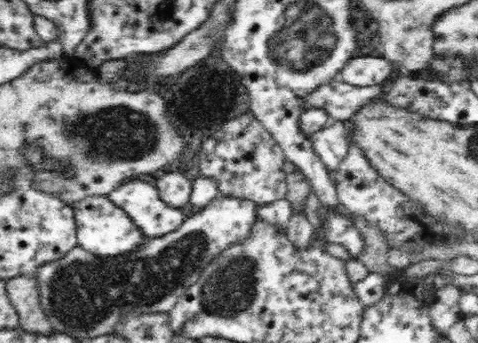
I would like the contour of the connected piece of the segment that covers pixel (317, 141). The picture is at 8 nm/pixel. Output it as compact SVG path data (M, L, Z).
M342 121L333 126L323 127L316 134L310 135L308 139L318 160L323 162L323 167L331 173L344 160L350 145L347 138L347 130Z

